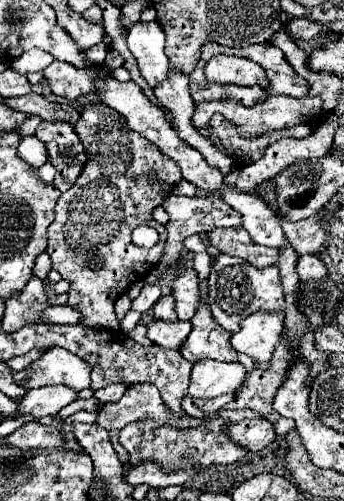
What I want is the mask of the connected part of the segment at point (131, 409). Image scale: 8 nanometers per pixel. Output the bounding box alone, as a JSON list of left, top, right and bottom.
[97,384,204,456]

